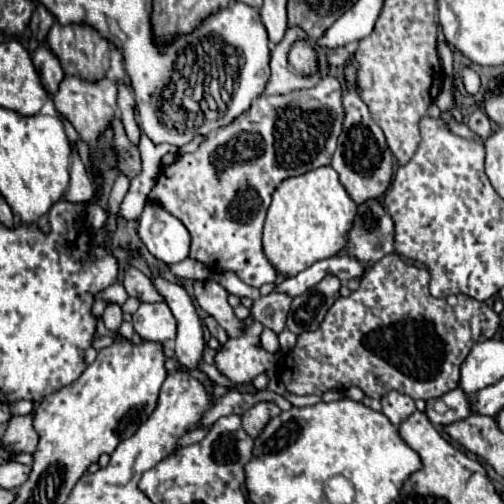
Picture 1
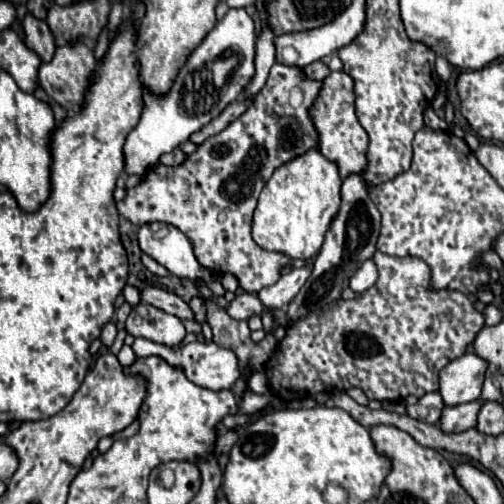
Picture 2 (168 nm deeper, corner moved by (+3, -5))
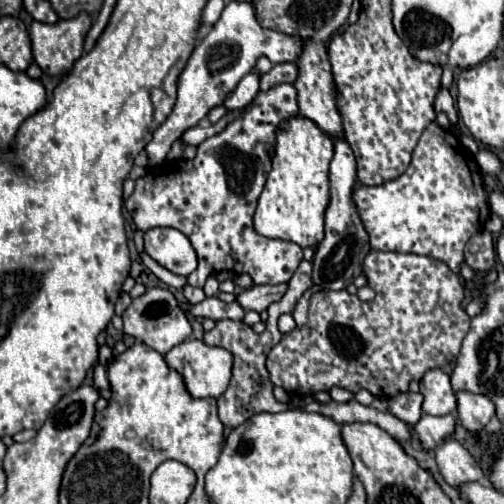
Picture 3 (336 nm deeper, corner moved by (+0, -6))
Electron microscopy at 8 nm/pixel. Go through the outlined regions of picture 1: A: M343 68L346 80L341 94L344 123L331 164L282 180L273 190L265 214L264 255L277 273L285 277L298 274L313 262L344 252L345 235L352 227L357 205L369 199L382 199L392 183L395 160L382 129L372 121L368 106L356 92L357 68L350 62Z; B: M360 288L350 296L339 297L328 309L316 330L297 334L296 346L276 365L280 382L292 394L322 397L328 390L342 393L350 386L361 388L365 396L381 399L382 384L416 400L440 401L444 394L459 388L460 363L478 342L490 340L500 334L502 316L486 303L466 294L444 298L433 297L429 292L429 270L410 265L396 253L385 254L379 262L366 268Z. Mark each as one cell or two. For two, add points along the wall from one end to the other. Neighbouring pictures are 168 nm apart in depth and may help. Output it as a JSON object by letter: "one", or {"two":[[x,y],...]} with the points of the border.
{"A":{"two":[[329,164],[337,174],[339,182],[347,194],[357,204]]},"B":"one"}

